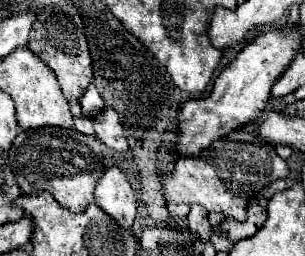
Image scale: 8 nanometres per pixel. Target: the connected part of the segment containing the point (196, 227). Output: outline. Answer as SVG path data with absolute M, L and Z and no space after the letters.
M197 204L190 205L187 220L189 220L191 232L195 232L199 240L209 240L209 236L211 236L211 224L209 224L209 220L207 220L207 210L205 210L205 208L201 208L201 206Z

